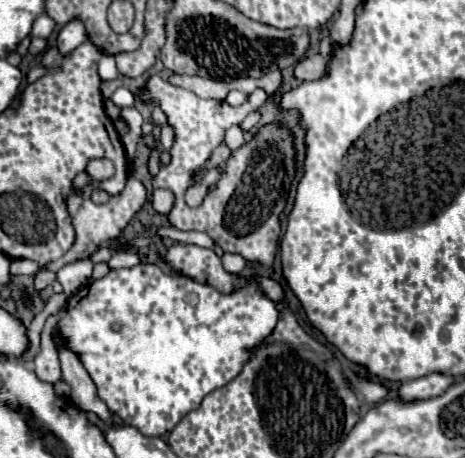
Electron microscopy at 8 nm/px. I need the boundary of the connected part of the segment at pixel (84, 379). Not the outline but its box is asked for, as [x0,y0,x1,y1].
[56,339,114,427]

